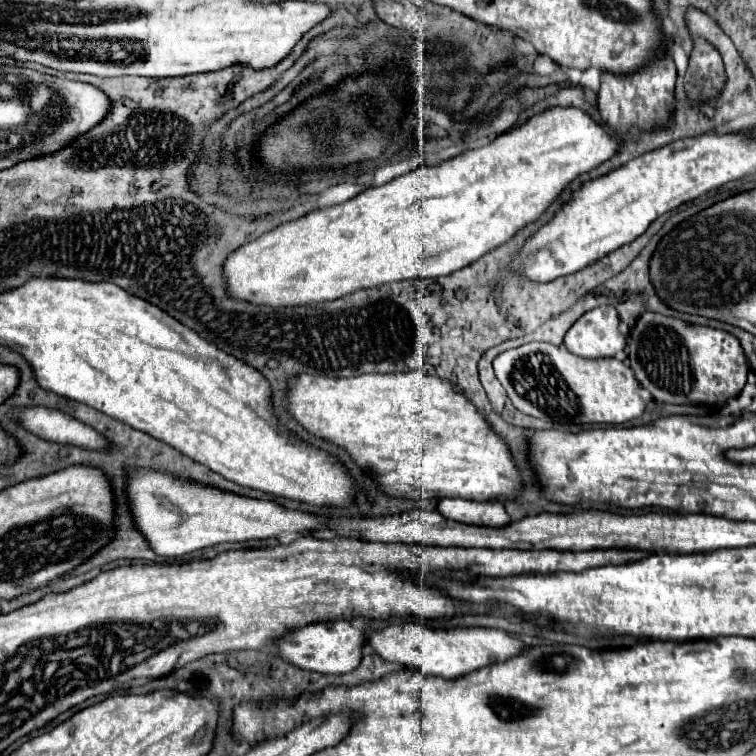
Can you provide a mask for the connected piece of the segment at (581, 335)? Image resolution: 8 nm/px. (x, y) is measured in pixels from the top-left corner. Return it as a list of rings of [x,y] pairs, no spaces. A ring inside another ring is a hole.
[[[612,306],[594,308],[572,324],[564,336],[564,346],[568,352],[586,360],[614,358],[626,346],[618,324],[618,312]]]

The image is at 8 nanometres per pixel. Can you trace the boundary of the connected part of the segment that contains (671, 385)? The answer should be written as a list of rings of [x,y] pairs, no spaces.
[[[642,314],[628,336],[630,366],[654,400],[666,404],[720,404],[738,396],[746,384],[746,356],[732,334],[686,324],[662,314]]]

